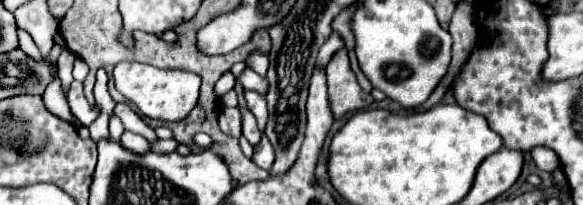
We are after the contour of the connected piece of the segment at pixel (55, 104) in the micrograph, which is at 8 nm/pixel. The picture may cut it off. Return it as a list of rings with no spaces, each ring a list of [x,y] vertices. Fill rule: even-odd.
[[[58,70],[55,81],[47,87],[47,91],[45,91],[45,95],[43,95],[43,101],[45,101],[45,107],[47,107],[53,115],[71,121],[71,109],[69,109],[69,103],[65,101],[65,97],[63,97],[63,93],[61,93],[61,80],[58,76]]]

